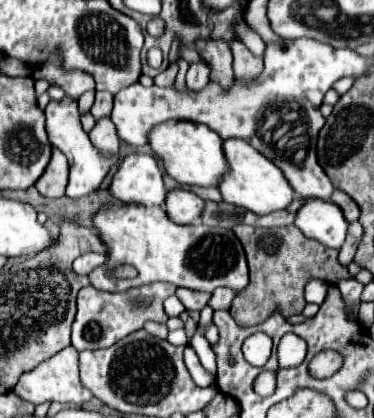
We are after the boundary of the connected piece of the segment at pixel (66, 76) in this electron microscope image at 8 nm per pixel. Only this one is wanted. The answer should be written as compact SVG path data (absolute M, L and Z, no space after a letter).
M46 63L46 67L40 67L40 71L32 73L34 79L46 79L52 85L58 85L64 89L66 95L78 99L82 93L95 89L94 79L82 71L58 71L54 63Z

